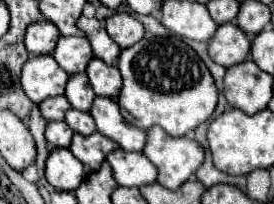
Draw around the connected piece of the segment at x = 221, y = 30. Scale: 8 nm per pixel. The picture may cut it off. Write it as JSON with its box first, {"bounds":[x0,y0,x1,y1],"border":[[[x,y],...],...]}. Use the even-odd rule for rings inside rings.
{"bounds":[209,23,251,67],"border":[[[235,23],[219,25],[217,33],[209,41],[209,57],[223,67],[239,65],[239,61],[247,59],[249,51],[251,43]]]}

